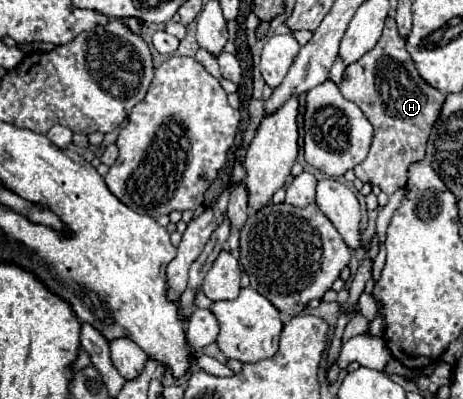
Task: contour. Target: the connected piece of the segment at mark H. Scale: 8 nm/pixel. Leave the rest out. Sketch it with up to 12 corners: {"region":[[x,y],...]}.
{"region":[[393,18],[339,90],[373,124],[353,168],[393,194],[423,160],[445,94],[419,76]]}

